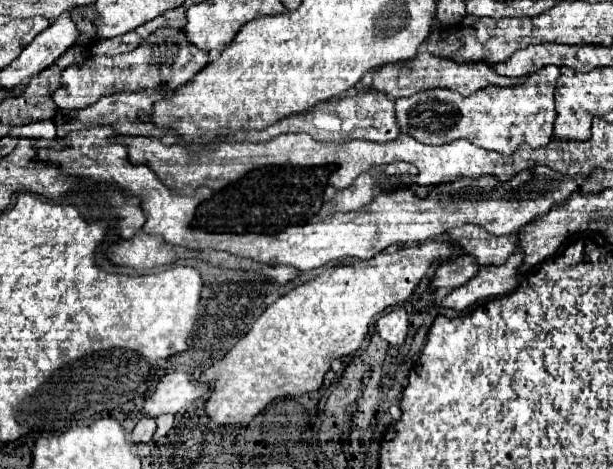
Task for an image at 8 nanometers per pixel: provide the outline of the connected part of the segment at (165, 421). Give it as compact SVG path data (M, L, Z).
M161 414L157 416L157 432L155 432L155 438L161 438L165 436L173 426L173 414Z

